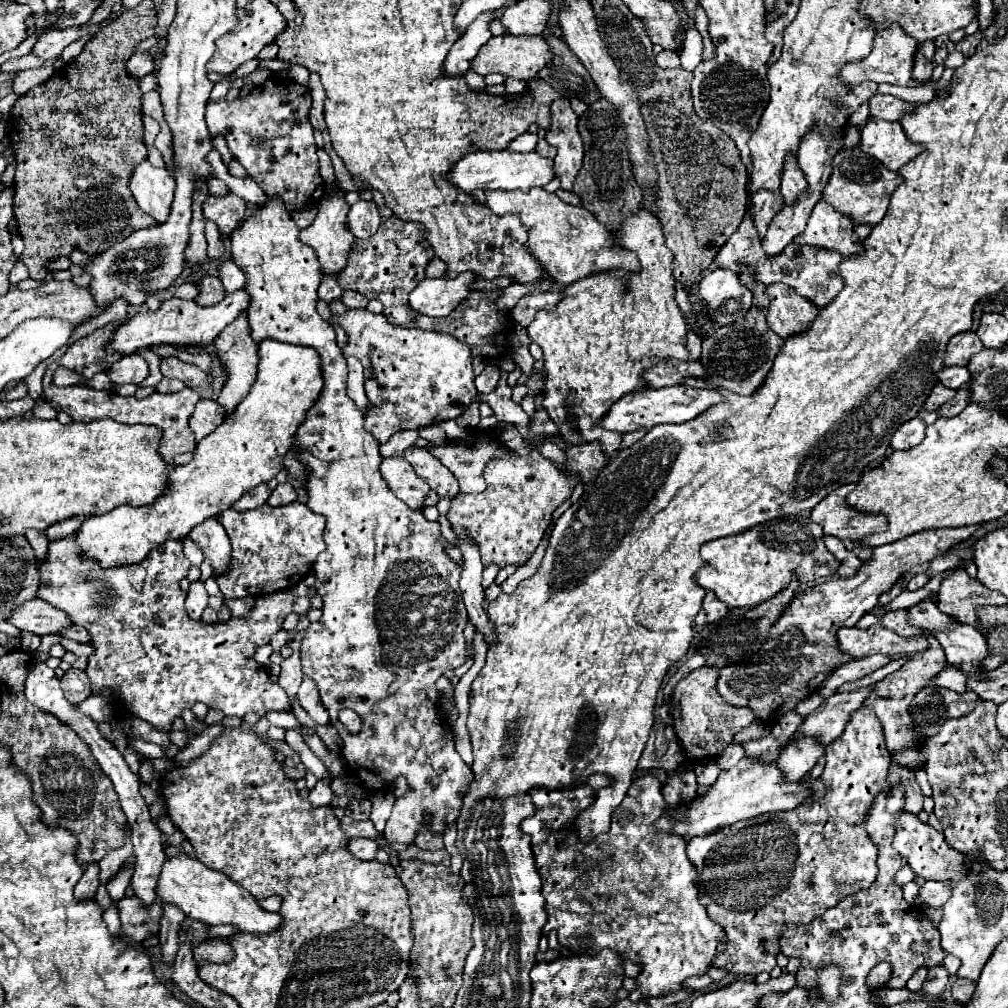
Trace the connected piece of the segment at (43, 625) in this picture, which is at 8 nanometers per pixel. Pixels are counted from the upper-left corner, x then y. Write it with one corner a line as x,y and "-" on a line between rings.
32,598
30,602
26,602
26,606
18,606
18,610
10,614
8,622
20,630
28,630
38,636
58,634
62,628
72,624
66,612
50,606
40,598

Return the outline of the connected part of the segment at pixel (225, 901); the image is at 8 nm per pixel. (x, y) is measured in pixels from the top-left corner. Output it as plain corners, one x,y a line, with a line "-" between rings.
188,854
166,858
166,862
162,864
162,872
158,876
156,896
160,896
162,902
170,902
178,906
188,918
206,922
208,926
232,924
232,926
238,926
240,932
268,934
282,924
280,914
274,914
274,912
270,914
262,910
256,898
248,894
242,886
232,882
226,874
204,866
198,858
190,858

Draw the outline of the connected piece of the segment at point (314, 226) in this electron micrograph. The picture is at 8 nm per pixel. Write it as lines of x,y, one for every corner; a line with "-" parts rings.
336,188
336,192
330,198
322,198
320,200
316,220
308,228
304,228
300,232
300,236
298,236
300,242
304,242
310,248
314,248
314,252
318,256
318,262
320,262
322,274
334,274
336,276
338,272
342,272
346,268
352,244
354,244
354,236
346,228
346,214
348,214
348,210
350,210
350,206
344,200
344,190

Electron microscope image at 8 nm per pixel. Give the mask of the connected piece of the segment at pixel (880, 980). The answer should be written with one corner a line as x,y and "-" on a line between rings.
882,962
882,964
878,964
878,966
870,972
870,976
868,976
868,984
880,988
888,978
890,978
890,966
888,966
886,962

